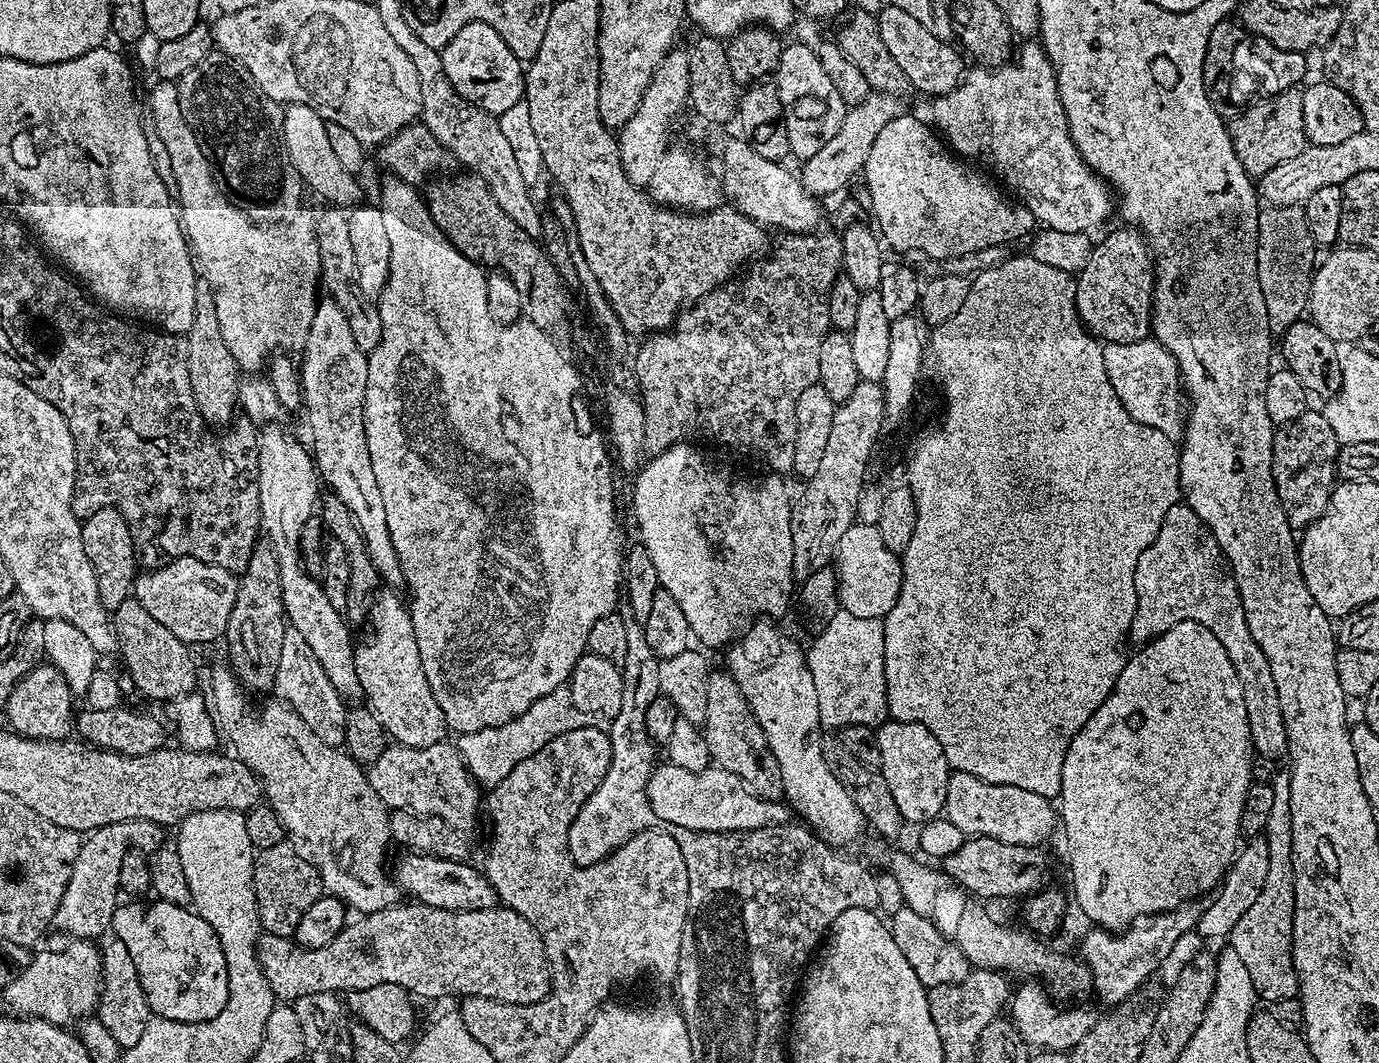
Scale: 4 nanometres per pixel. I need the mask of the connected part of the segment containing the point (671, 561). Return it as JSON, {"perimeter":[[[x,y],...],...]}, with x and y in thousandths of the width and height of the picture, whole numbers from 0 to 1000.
{"perimeter":[[[497,416],[475,426],[460,445],[458,482],[464,496],[463,511],[471,521],[474,536],[477,536],[479,552],[489,559],[489,566],[497,578],[500,595],[504,601],[505,598],[511,611],[524,611],[543,590],[546,581],[563,581],[560,579],[567,579],[571,567],[574,564],[575,567],[576,510],[573,499],[575,471],[573,467],[571,470],[568,447],[530,448],[518,440],[505,421],[507,421],[504,417]]]}

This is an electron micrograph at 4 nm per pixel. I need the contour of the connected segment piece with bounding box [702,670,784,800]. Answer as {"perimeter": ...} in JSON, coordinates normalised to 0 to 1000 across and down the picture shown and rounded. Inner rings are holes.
{"perimeter":[[[517,631],[512,645],[512,672],[509,682],[516,718],[535,728],[548,748],[554,753],[566,753],[569,747],[564,717],[557,704],[553,683],[547,680],[545,669],[532,638],[527,631]]]}

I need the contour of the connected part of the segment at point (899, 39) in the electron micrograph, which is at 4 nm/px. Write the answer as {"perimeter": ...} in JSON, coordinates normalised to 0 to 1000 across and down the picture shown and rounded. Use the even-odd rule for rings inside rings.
{"perimeter":[[[645,2],[640,6],[641,8],[635,15],[637,28],[640,32],[642,47],[645,47],[645,55],[651,58],[651,63],[653,64],[654,70],[657,70],[659,80],[671,87],[673,92],[682,90],[694,83],[701,67],[700,54],[697,46],[693,40],[677,35],[662,14],[657,13],[650,6]]]}

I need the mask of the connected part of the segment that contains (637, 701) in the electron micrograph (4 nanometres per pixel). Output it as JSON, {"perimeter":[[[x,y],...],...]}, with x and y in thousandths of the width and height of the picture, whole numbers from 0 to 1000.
{"perimeter":[[[458,579],[453,579],[454,589],[454,619],[451,626],[453,644],[451,645],[451,668],[443,675],[439,688],[442,694],[442,721],[439,732],[425,751],[413,777],[412,802],[420,817],[431,815],[441,808],[447,798],[453,795],[461,783],[476,779],[477,772],[470,754],[470,733],[476,714],[477,701],[468,687],[468,664],[474,660],[479,649],[477,627],[479,621],[471,611],[468,604],[467,588]]]}

